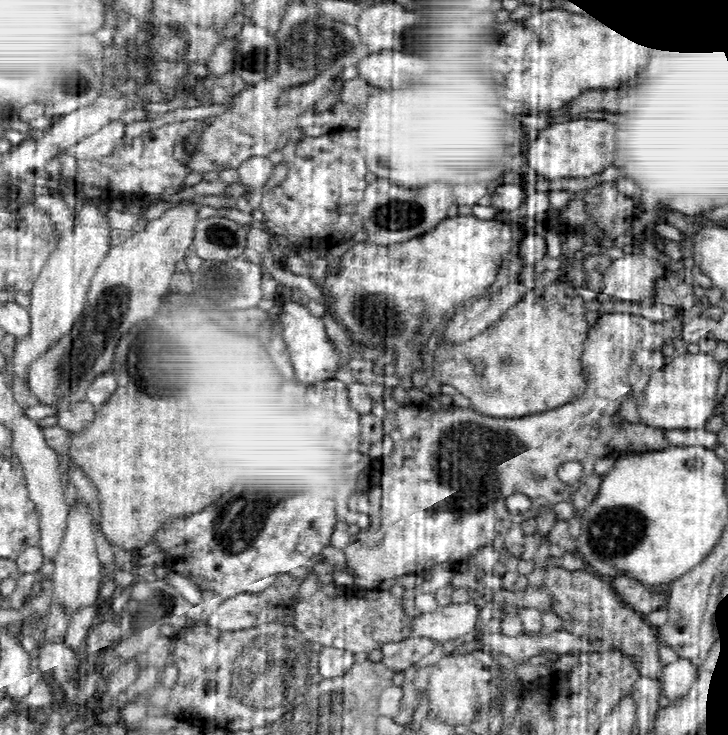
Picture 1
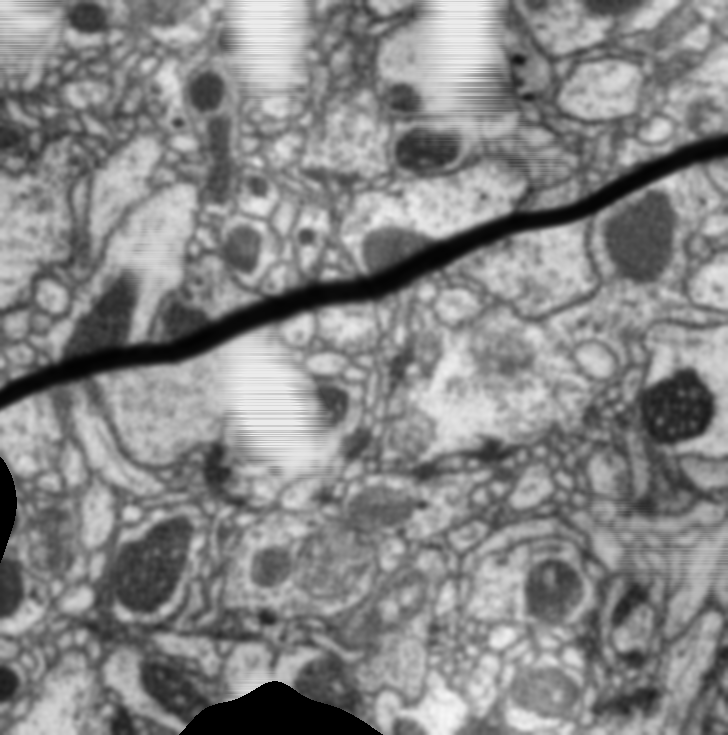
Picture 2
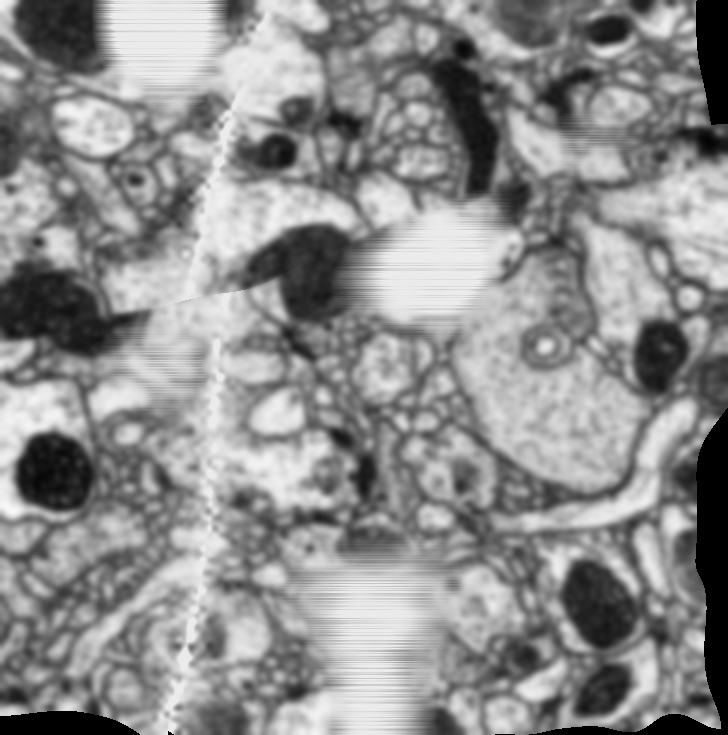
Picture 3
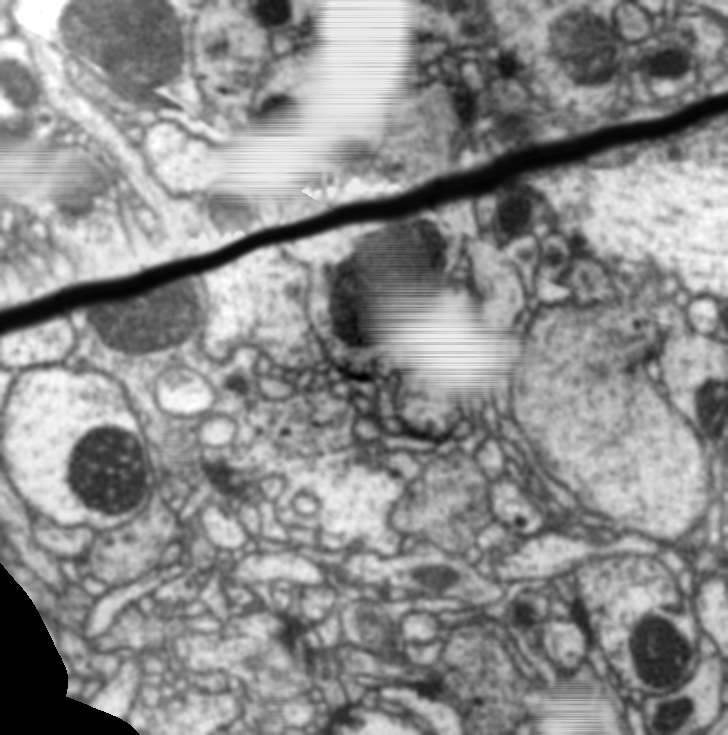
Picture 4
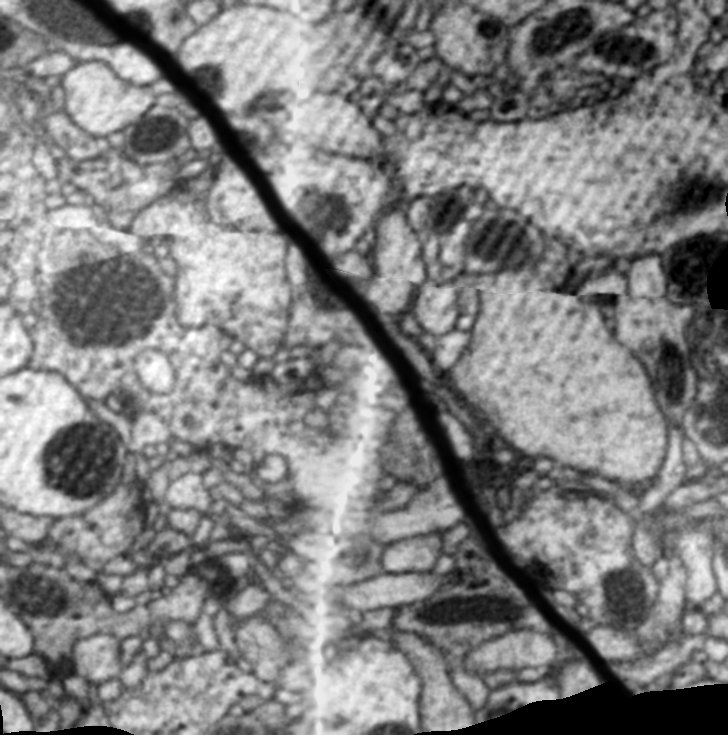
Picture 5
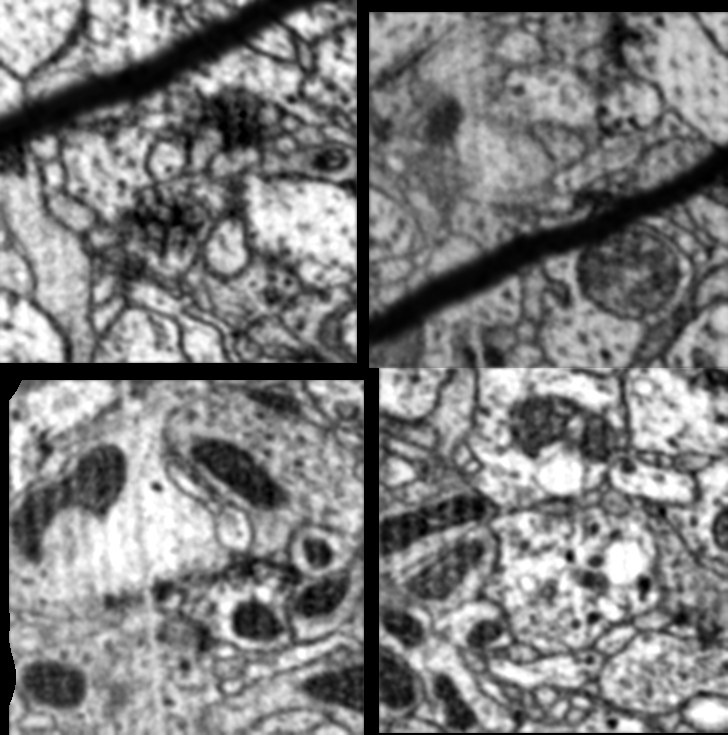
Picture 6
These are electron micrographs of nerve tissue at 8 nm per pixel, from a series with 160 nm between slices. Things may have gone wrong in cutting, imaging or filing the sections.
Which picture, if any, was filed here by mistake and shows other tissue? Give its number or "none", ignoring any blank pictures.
6

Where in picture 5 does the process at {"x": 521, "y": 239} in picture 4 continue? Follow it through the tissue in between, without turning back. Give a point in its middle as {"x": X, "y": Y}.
{"x": 453, "y": 243}

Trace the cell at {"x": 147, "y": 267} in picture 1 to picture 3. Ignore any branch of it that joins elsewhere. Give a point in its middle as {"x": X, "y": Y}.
{"x": 636, "y": 314}

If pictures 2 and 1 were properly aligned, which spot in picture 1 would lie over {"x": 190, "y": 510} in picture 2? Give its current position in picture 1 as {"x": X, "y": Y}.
{"x": 163, "y": 599}

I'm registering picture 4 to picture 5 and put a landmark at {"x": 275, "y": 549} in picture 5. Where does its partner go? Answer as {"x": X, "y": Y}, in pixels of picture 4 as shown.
{"x": 291, "y": 580}

